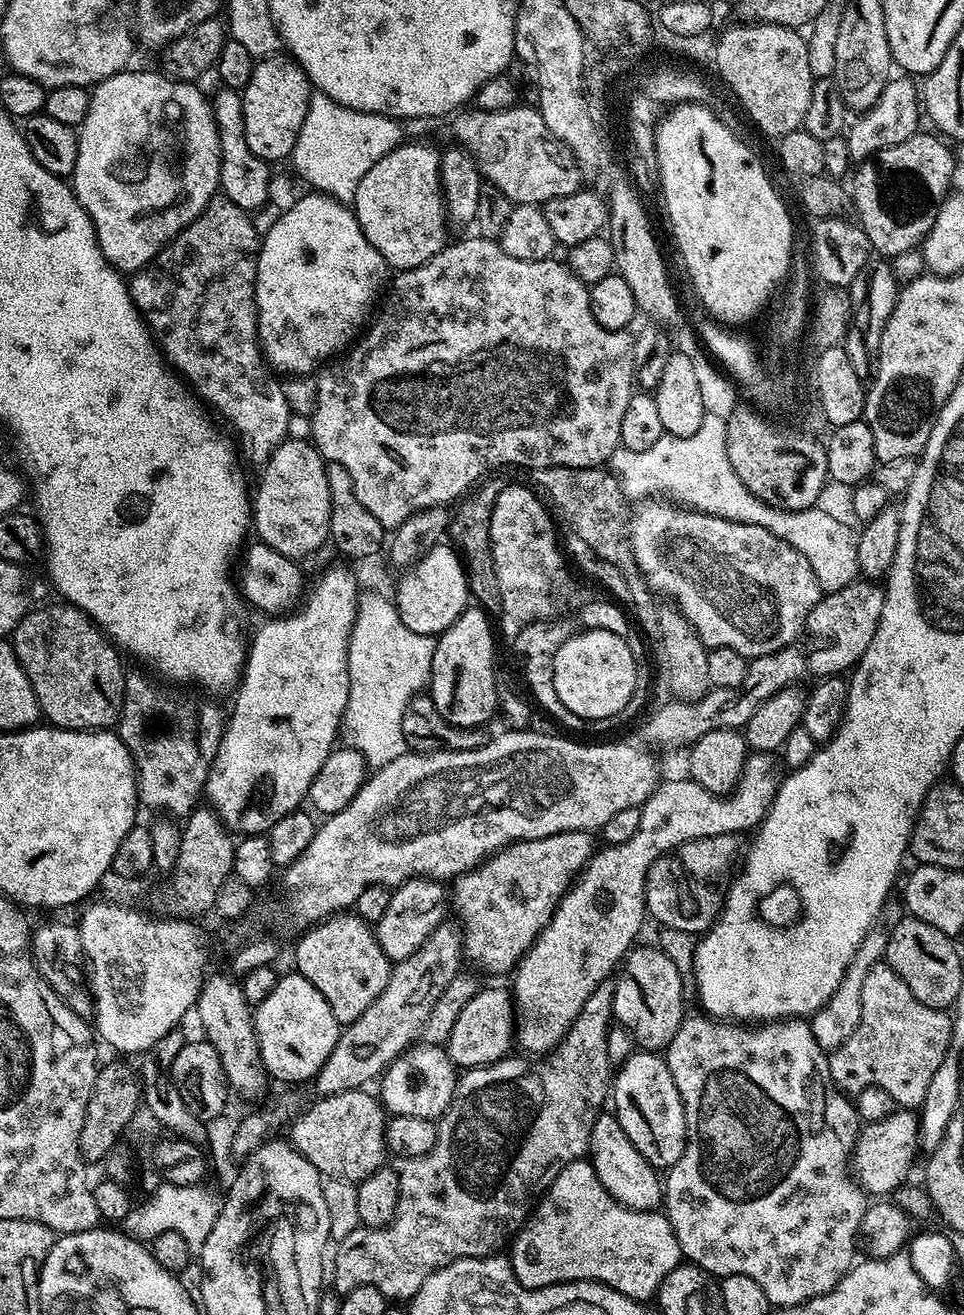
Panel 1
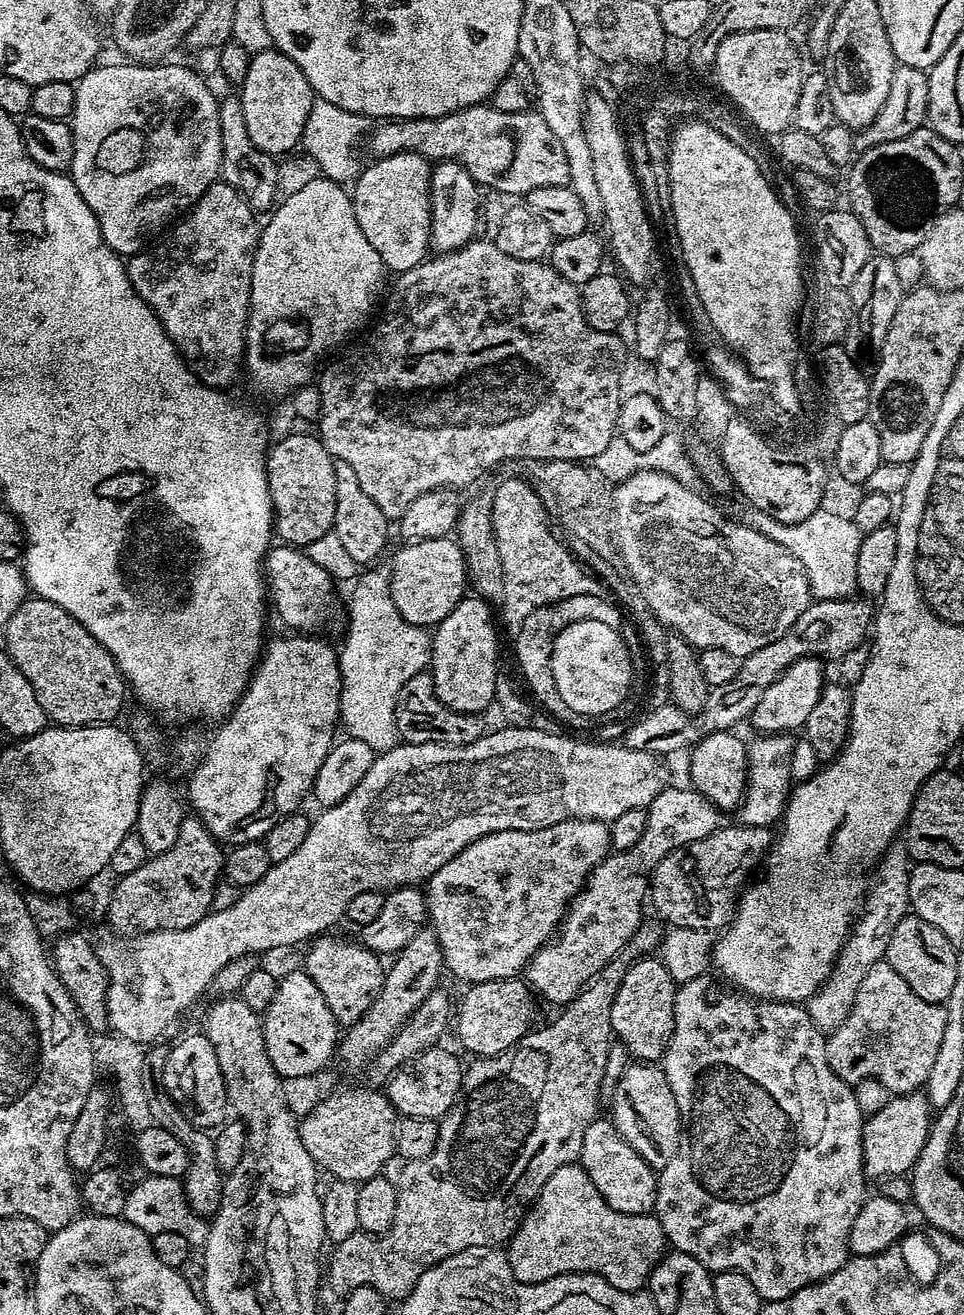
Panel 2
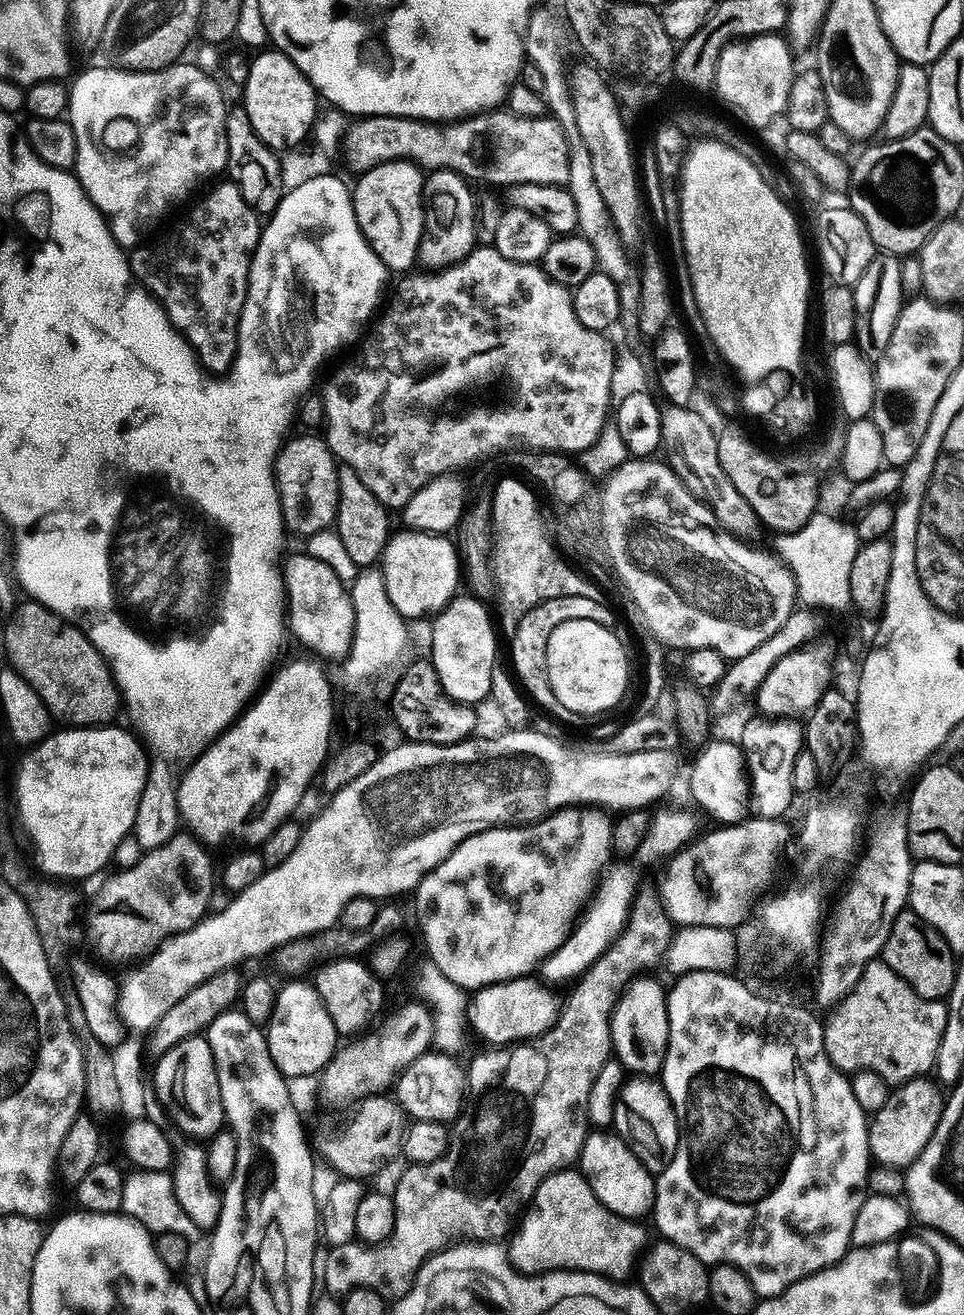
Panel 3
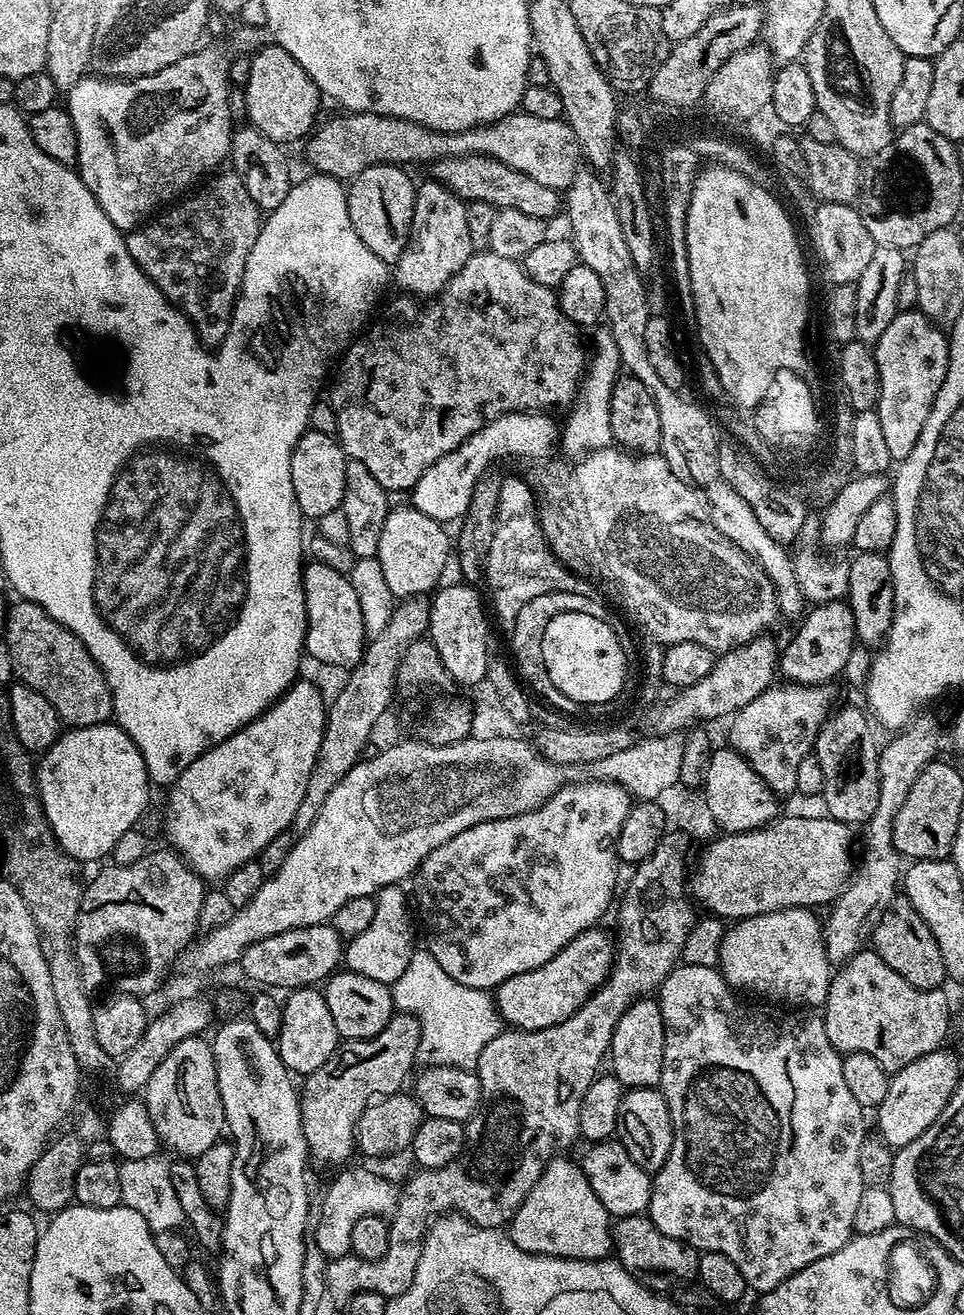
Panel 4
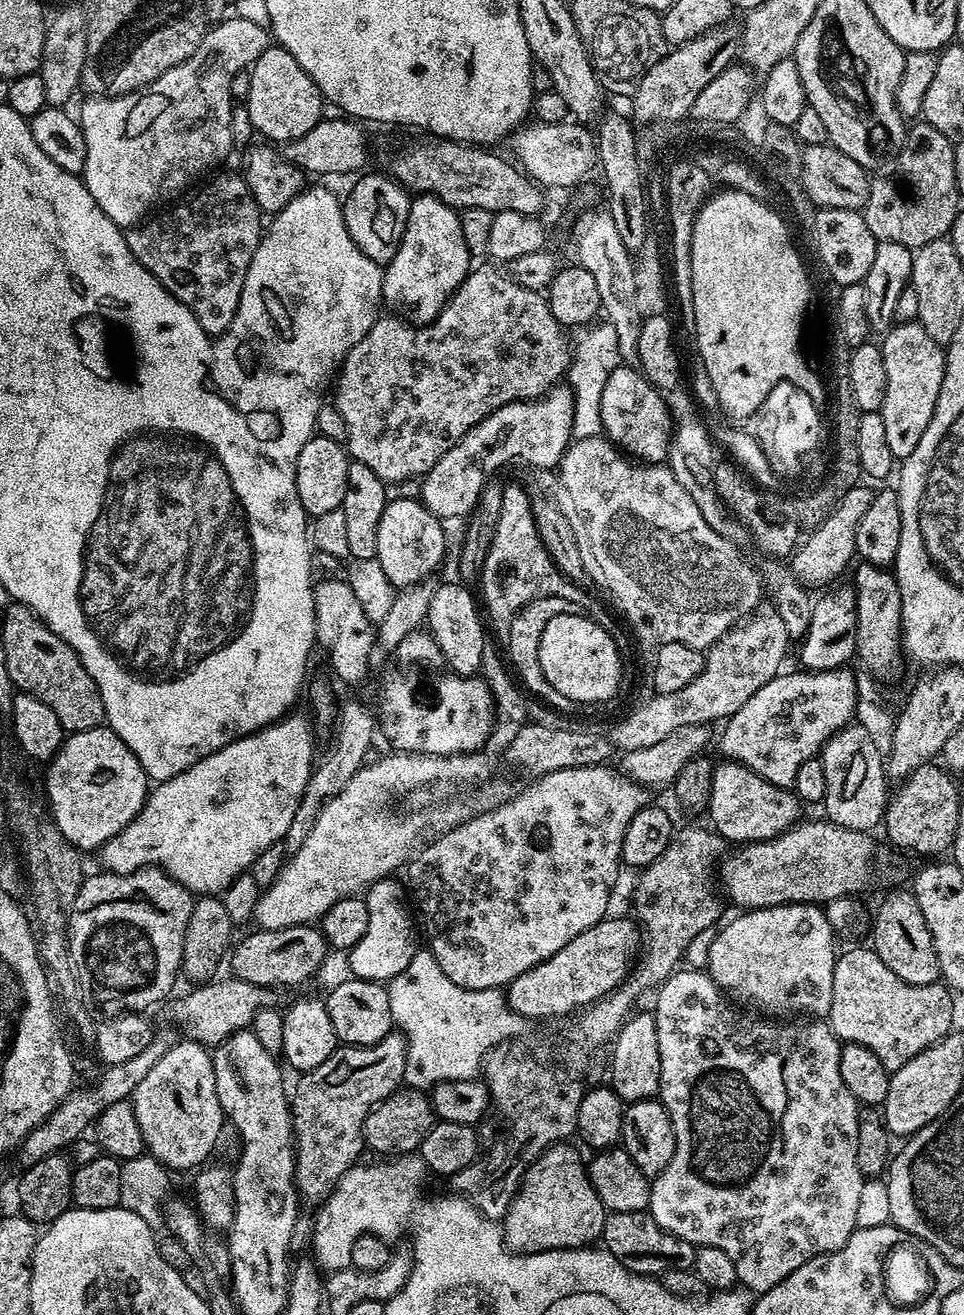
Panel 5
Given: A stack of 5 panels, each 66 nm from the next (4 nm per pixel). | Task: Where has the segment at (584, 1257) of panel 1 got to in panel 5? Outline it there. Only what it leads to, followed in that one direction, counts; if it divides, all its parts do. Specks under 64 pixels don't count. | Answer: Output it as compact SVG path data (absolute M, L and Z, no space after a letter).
M557 1142L537 1158L524 1176L516 1197L502 1221L504 1242L514 1252L549 1252L559 1248L583 1248L597 1243L604 1235L606 1209L588 1177L585 1161L571 1148L571 1143Z

